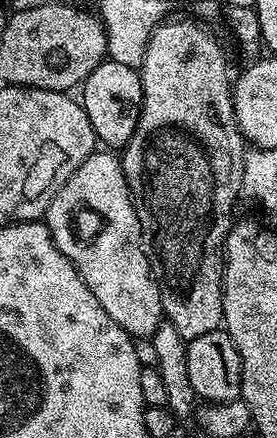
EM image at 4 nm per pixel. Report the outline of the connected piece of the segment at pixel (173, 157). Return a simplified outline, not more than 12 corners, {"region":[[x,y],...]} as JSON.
{"region":[[166,17],[120,155],[161,308],[222,325],[247,143],[217,38]]}

